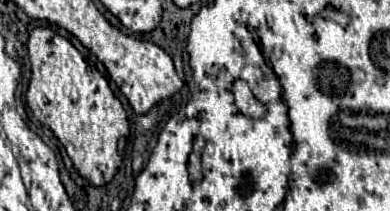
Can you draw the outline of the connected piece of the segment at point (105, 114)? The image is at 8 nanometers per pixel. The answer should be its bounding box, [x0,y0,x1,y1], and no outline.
[26,28,130,184]

